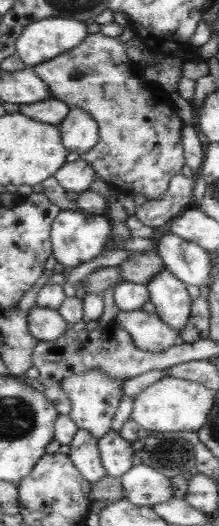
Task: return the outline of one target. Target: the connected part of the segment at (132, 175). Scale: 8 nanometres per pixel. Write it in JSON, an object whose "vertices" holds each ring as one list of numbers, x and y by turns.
{"vertices":[[101,32,87,34,77,47,29,69,47,83,55,99,63,101,70,108,85,110,98,123,98,142,89,151,80,154,80,159,89,163,111,188,144,194,149,200,163,196,169,182,177,173,181,173,185,165,181,144,181,131,185,125,179,118,170,93,145,81,144,69,129,59,119,37,108,37]]}

